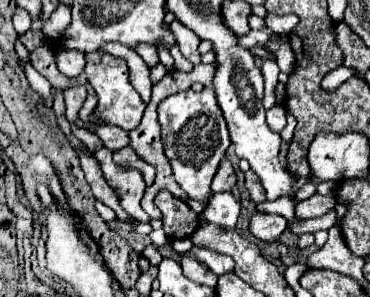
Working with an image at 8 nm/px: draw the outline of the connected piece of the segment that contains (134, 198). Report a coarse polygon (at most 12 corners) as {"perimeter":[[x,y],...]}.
{"perimeter":[[105,146],[95,152],[121,206],[139,222],[151,222],[139,206],[145,186],[139,170],[121,172]]}

